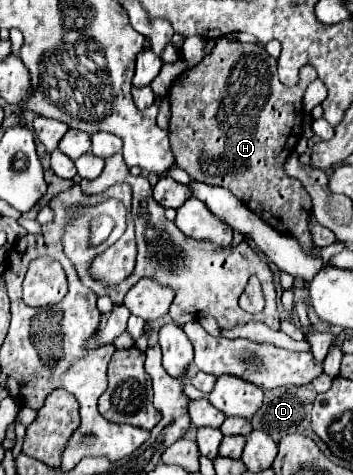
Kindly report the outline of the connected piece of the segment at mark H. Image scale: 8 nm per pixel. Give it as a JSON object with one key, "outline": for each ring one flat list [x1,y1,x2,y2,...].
{"outline":[[221,37,217,39,213,51,197,67,187,71,183,79,177,79,169,91,169,139,177,165,199,183,229,189,265,223,295,237,307,255,315,247,307,229,311,197,297,179,287,177,283,165,303,135,303,93,315,79,315,69,305,65,301,69,299,83,295,87,285,87,277,77,277,59,267,55,261,43,239,43,229,37]]}

